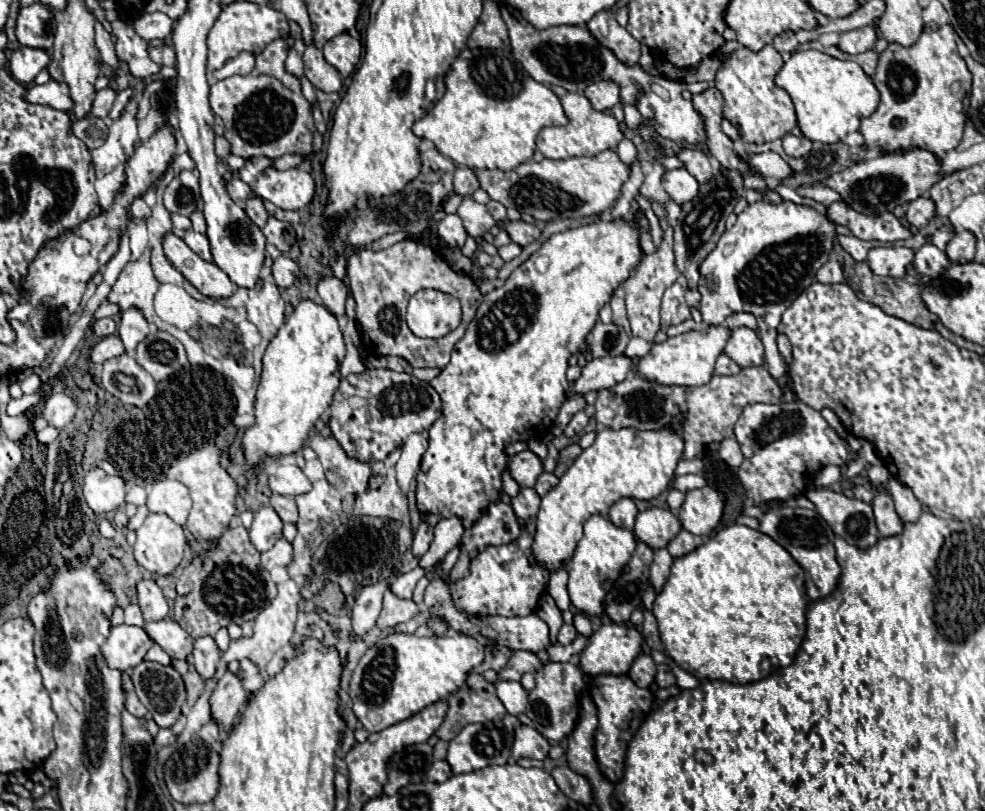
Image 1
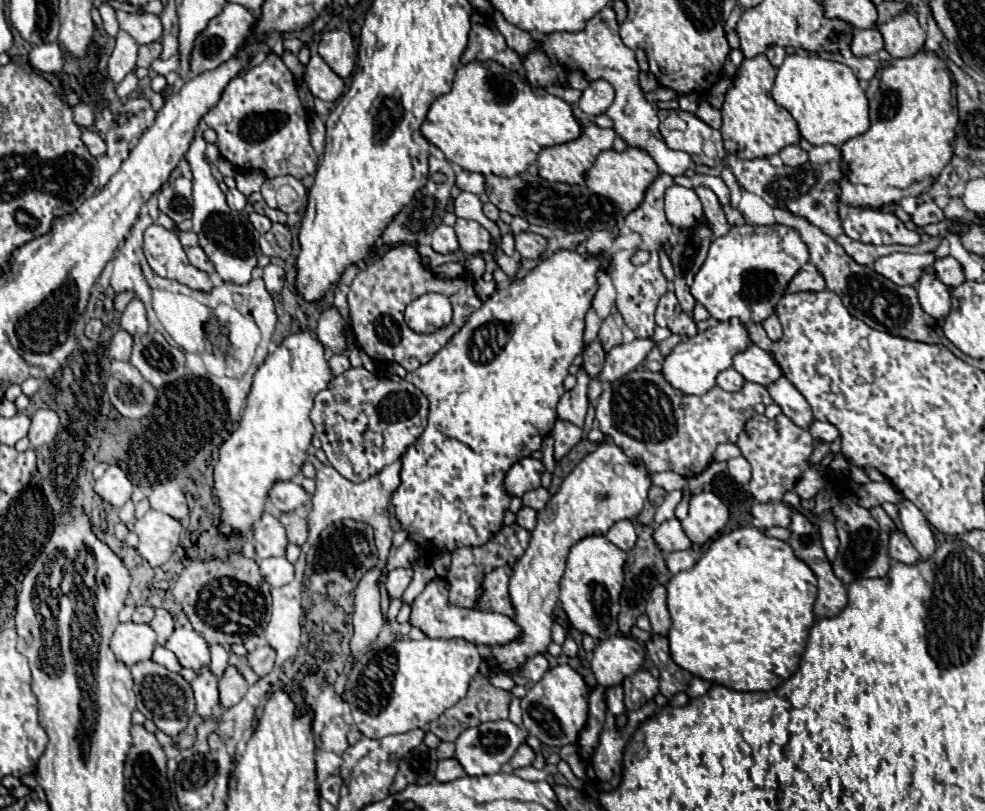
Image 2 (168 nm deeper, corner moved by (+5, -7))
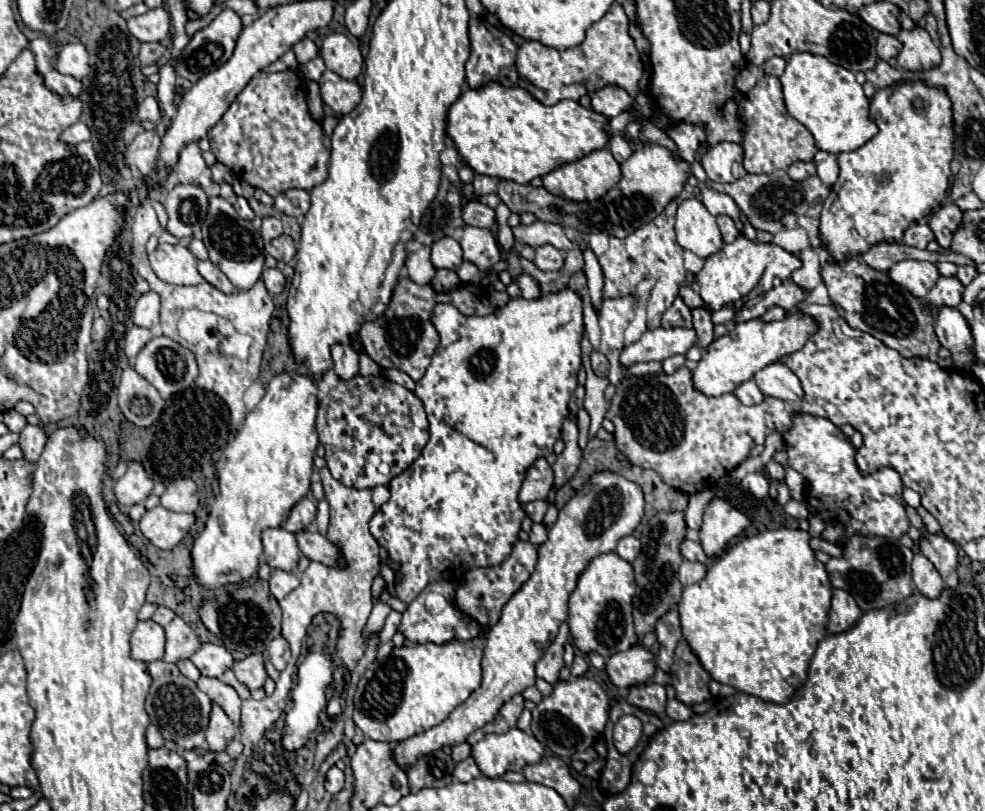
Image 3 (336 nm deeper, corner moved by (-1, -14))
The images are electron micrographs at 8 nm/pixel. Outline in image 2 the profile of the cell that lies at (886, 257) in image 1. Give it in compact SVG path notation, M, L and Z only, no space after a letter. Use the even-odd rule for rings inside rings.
M927 252L927 254L887 254L875 260L873 268L875 272L879 272L881 276L885 276L887 280L891 280L893 284L899 286L907 286L907 284L915 284L915 280L919 280L919 272L923 272L923 268L931 268L935 262L935 252Z

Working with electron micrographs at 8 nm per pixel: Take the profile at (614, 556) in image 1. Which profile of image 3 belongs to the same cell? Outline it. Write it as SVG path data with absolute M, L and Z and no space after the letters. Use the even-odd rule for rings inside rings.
M603 553L595 557L581 573L577 589L569 601L569 629L573 643L583 653L599 653L609 659L617 651L627 651L639 643L631 615L631 597L635 593L633 567L617 553Z

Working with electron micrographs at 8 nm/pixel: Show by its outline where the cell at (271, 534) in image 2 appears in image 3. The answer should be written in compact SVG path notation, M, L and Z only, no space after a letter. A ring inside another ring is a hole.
M283 527L265 529L263 531L263 547L265 547L265 561L273 569L281 571L295 571L299 561L299 547L293 533L285 531Z

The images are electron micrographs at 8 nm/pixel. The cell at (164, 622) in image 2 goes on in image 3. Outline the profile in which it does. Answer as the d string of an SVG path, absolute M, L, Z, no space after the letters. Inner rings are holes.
M175 617L169 625L165 625L165 635L167 635L167 645L163 661L167 663L189 659L201 647L199 637L181 617Z

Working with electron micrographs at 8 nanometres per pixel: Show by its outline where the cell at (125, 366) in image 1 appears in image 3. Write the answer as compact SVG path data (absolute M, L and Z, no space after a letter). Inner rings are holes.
M127 367L123 371L119 385L119 407L127 421L139 427L149 427L159 419L163 405L165 401L157 389L147 379L137 375L133 367Z

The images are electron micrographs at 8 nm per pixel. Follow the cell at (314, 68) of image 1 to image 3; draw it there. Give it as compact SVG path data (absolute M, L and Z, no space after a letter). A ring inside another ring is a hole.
M325 69L323 77L319 79L321 85L321 97L323 101L337 113L337 115L347 115L357 107L361 101L361 87L355 81L345 81L333 71Z

